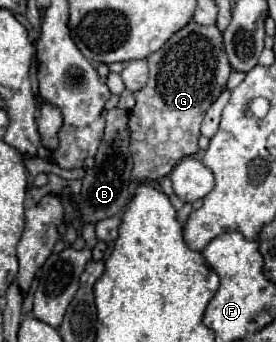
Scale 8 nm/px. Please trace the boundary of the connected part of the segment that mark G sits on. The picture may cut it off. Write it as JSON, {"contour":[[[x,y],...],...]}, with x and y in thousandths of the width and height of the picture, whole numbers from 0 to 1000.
{"contour":[[[699,61],[678,67],[663,85],[649,85],[576,149],[547,155],[533,167],[533,184],[540,184],[540,237],[518,260],[489,272],[489,313],[467,325],[467,442],[489,477],[475,523],[489,535],[576,529],[605,518],[656,465],[721,447],[714,406],[721,406],[728,348],[750,313],[808,266],[837,213],[837,190],[808,149],[801,91],[779,73],[736,79]]]}

